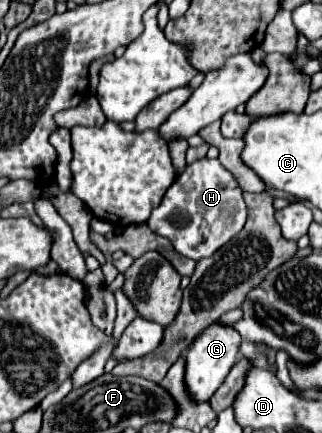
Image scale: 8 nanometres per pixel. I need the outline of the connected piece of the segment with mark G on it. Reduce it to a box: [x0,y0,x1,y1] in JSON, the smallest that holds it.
[186,322,242,402]

